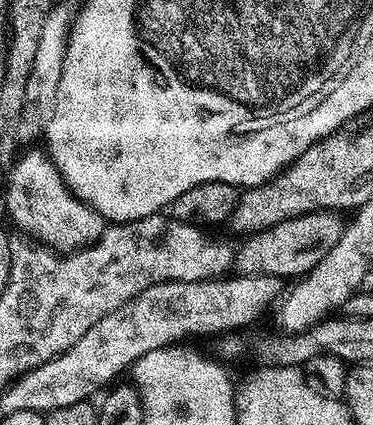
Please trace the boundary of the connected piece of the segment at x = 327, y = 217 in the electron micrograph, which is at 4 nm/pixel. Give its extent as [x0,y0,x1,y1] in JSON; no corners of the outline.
[238,211,344,278]

